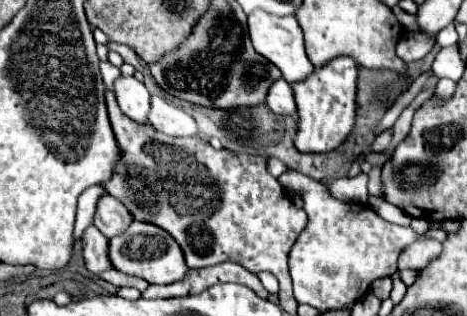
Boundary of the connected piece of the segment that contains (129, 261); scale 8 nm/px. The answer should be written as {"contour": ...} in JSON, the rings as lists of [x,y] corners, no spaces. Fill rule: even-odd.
{"contour":[[[133,222],[131,228],[127,228],[121,236],[111,238],[109,240],[109,258],[119,272],[143,278],[149,284],[179,282],[189,272],[189,268],[183,260],[183,250],[179,248],[179,244],[175,244],[175,238],[169,232],[163,232],[163,228],[159,228],[155,224],[145,224],[145,222]]]}

